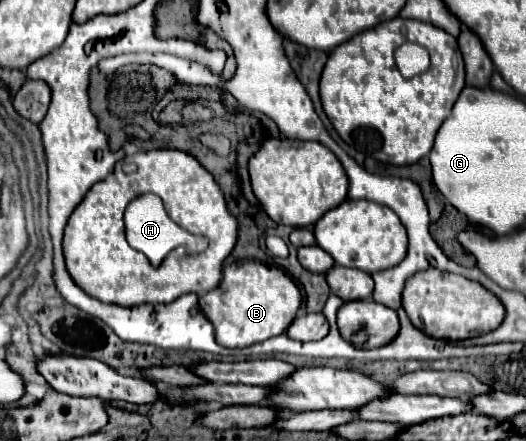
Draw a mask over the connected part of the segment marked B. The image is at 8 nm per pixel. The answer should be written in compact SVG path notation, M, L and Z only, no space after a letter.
M236 260L228 264L218 288L200 296L200 308L214 326L216 342L224 348L244 348L284 334L300 302L298 286L282 268L266 266L256 260Z

